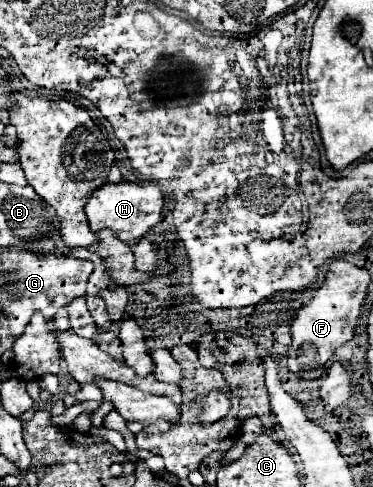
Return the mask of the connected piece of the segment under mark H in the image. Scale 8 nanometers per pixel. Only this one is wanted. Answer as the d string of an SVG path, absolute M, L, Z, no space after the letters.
M104 183L92 193L92 199L86 205L86 217L90 223L90 229L94 233L100 233L102 229L110 229L116 233L116 237L128 245L138 243L148 229L152 229L162 219L162 205L164 197L162 191L156 185L138 185L138 183Z

